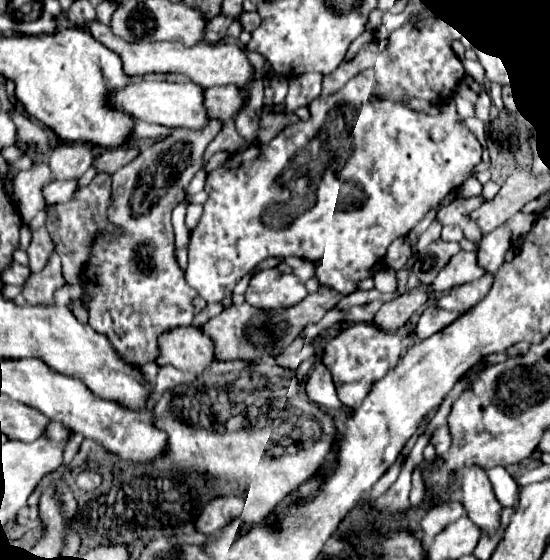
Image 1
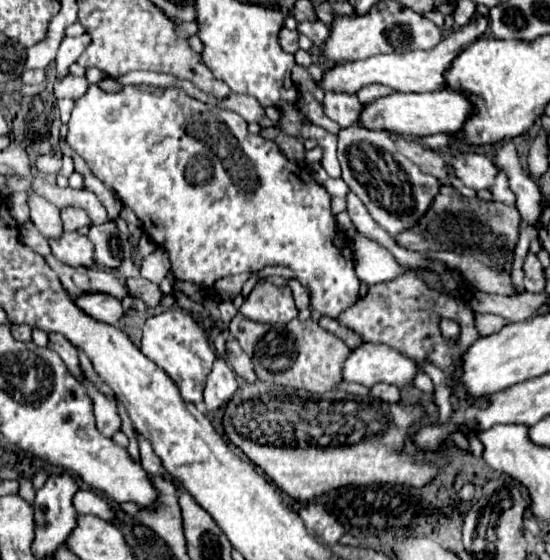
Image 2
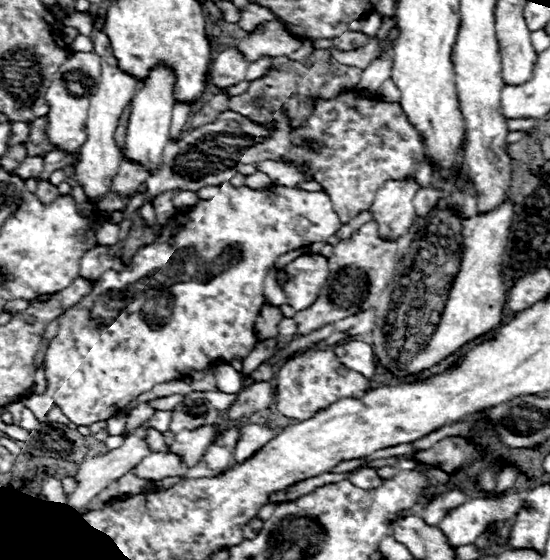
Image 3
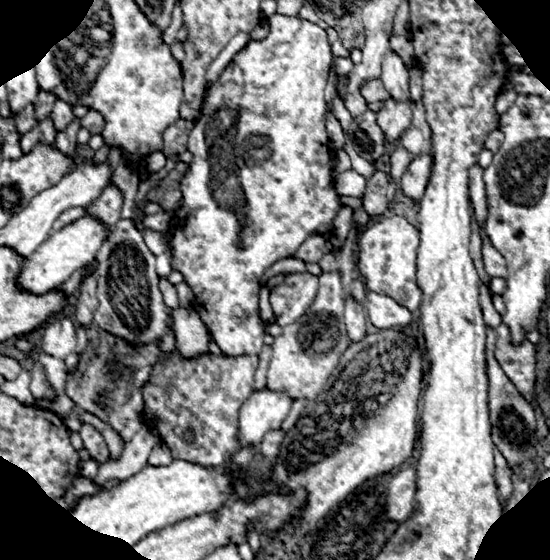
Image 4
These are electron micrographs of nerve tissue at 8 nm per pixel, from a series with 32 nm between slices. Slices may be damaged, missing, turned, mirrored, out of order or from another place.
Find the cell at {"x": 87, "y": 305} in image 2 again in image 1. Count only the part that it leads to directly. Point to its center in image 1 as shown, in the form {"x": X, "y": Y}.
{"x": 433, "y": 320}

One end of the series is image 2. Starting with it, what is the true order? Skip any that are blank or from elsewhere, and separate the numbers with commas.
2, 4, 3, 1

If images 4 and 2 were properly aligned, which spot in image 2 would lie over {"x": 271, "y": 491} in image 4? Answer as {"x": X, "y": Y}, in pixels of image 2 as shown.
{"x": 416, "y": 425}

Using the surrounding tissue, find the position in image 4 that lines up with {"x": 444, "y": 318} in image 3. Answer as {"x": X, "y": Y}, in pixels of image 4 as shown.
{"x": 387, "y": 405}

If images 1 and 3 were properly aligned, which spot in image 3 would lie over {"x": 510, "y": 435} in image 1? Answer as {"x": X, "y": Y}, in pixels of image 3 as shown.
{"x": 342, "y": 545}

